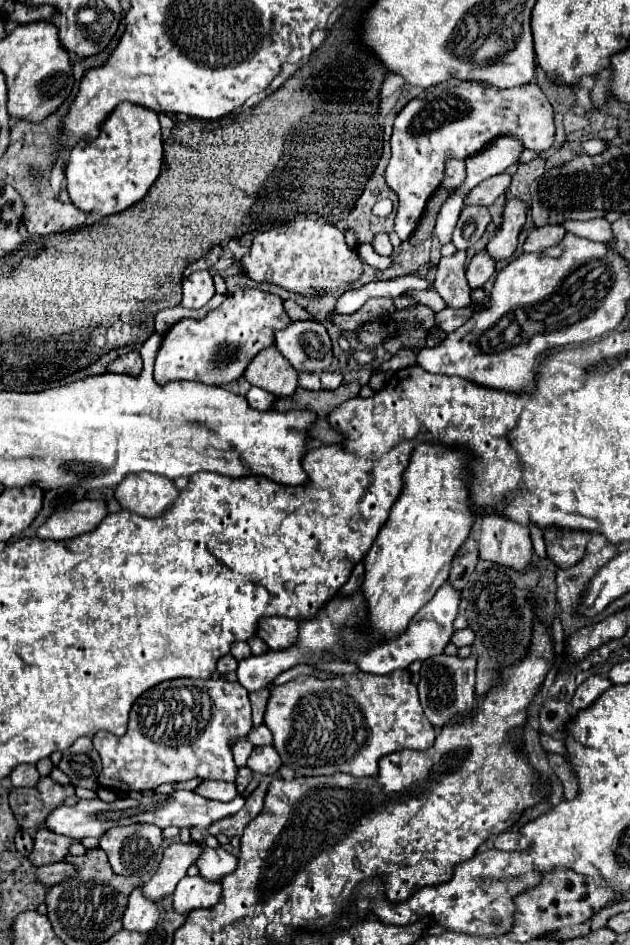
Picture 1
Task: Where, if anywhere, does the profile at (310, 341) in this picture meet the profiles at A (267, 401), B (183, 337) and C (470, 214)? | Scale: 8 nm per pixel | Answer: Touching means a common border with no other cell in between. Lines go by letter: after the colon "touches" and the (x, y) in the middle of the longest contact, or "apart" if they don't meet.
A: apart
B: touches (277, 330)
C: apart

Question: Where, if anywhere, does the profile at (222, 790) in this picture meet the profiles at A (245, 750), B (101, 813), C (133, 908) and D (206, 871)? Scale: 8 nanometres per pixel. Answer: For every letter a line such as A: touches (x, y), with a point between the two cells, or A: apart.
A: apart
B: touches (214, 799)
C: apart
D: apart

